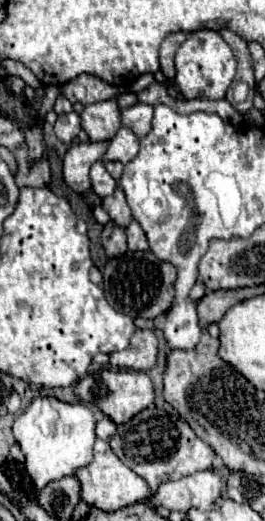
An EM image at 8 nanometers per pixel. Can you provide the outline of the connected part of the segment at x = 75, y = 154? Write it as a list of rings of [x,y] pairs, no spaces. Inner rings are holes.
[[[108,141],[102,143],[74,143],[64,155],[64,181],[76,193],[84,193],[90,189],[90,165],[102,161],[102,155],[108,147]]]

